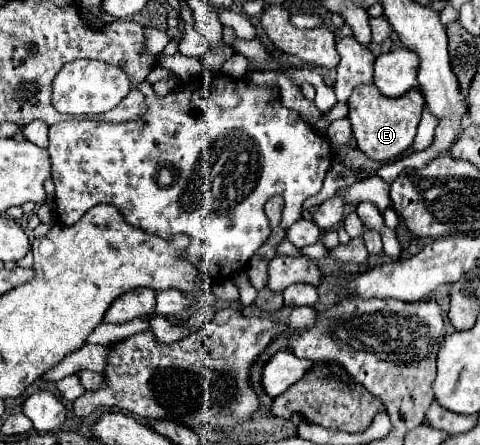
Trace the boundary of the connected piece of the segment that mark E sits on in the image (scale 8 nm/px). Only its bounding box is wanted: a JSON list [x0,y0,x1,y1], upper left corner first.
[349,84,425,160]

